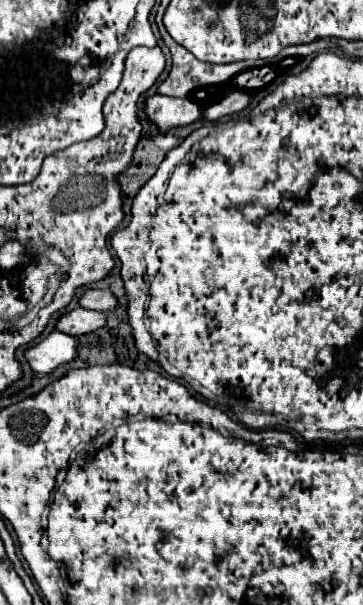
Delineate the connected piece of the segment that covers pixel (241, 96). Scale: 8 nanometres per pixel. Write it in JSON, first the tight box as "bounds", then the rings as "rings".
{"bounds":[201,91,251,121],"rings":[[[231,91],[229,95],[225,95],[221,101],[213,103],[211,107],[205,107],[203,113],[201,113],[201,119],[207,119],[207,121],[217,121],[225,115],[231,115],[231,113],[237,113],[241,109],[247,107],[251,95],[247,91]]]}

